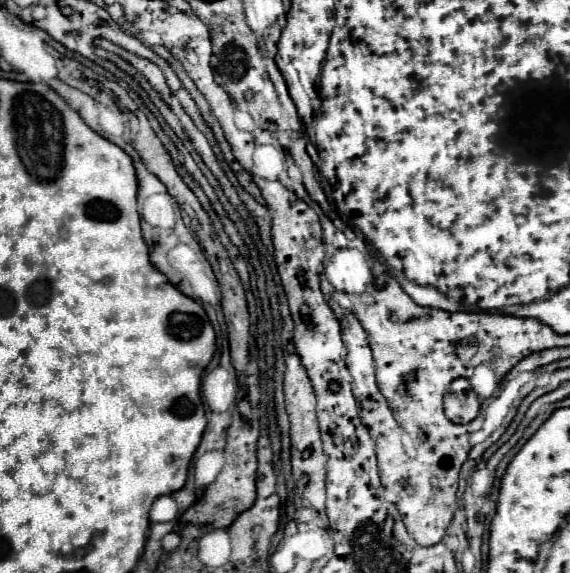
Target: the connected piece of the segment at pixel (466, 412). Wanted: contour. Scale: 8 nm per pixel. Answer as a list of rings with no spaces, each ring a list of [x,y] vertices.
[[[455,379],[445,393],[445,417],[453,423],[469,423],[479,415],[481,399],[467,379]]]

